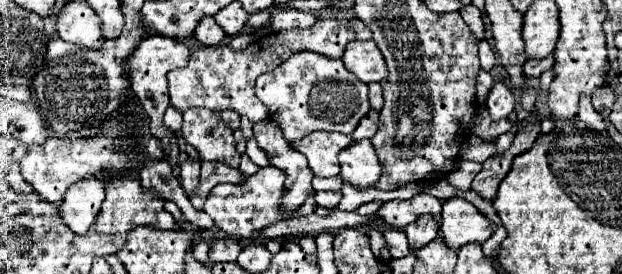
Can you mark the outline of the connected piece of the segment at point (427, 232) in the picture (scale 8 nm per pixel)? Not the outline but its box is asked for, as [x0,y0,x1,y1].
[405,217,437,251]

